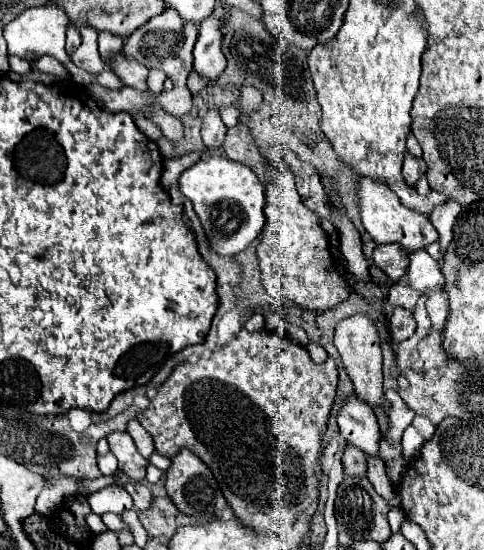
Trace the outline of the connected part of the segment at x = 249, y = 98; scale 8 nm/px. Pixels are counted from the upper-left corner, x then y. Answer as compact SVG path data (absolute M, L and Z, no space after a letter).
M252 86L242 88L242 106L246 108L246 112L256 110L260 106L260 102L262 102L262 96L256 92L256 88L252 88Z

